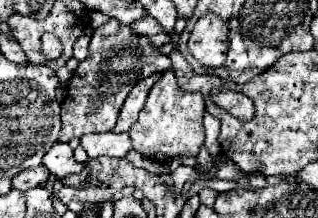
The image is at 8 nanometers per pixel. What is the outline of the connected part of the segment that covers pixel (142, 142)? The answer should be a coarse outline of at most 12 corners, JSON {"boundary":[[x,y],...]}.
{"boundary":[[168,69],[130,129],[134,151],[158,163],[196,157],[206,97]]}

